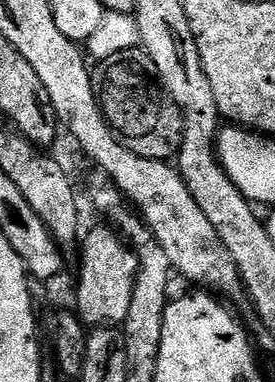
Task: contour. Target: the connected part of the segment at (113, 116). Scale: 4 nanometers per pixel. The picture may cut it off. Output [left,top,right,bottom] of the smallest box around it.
[93,48,185,161]

